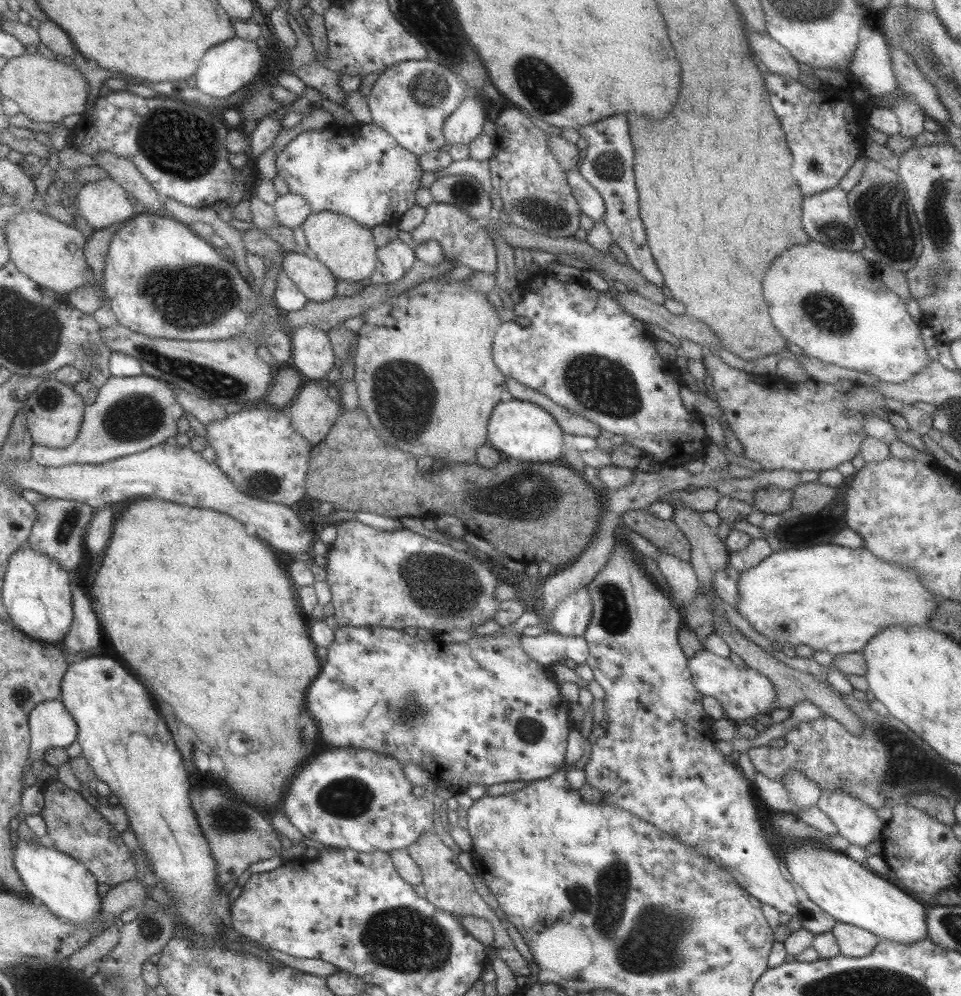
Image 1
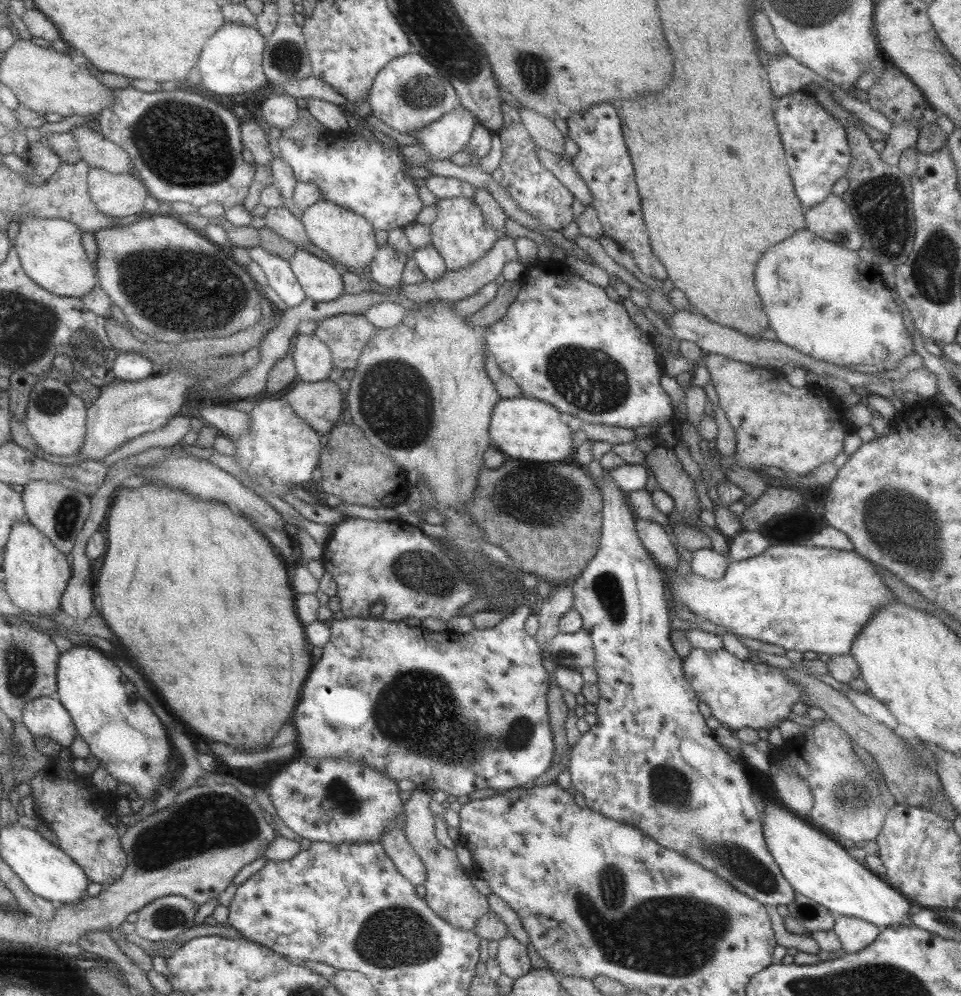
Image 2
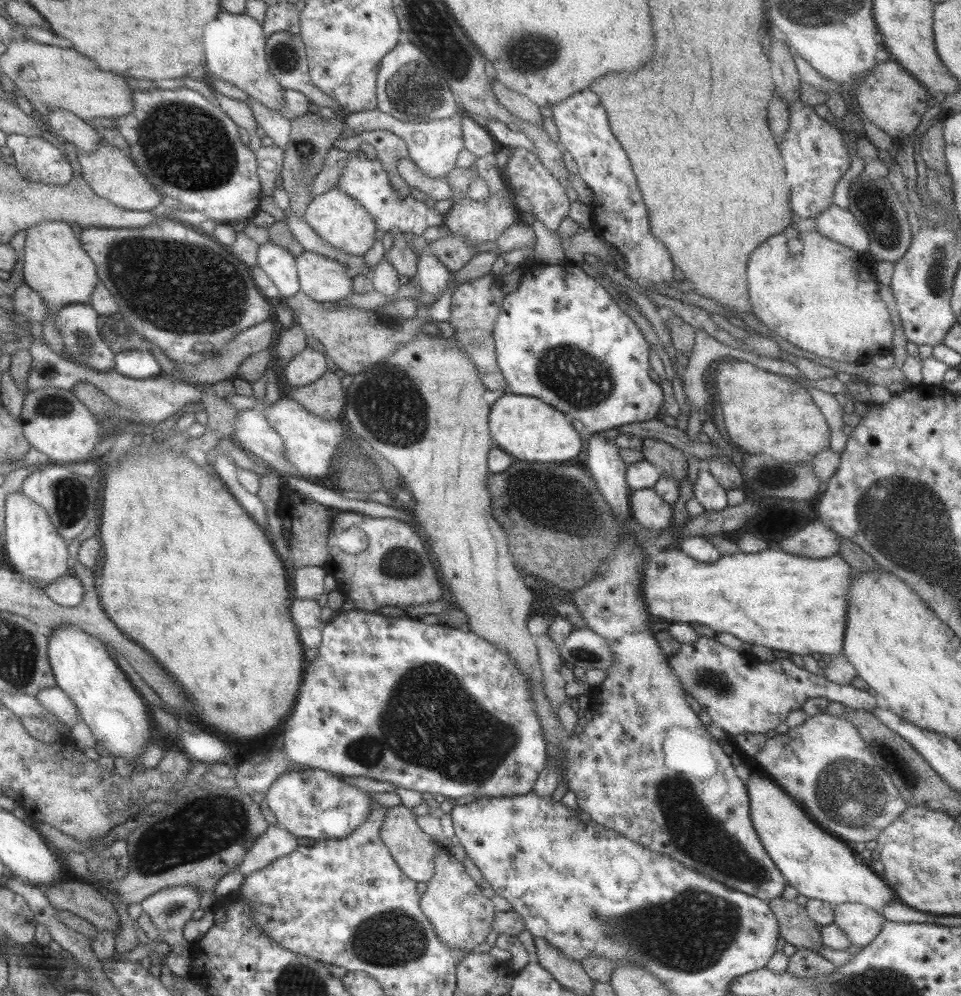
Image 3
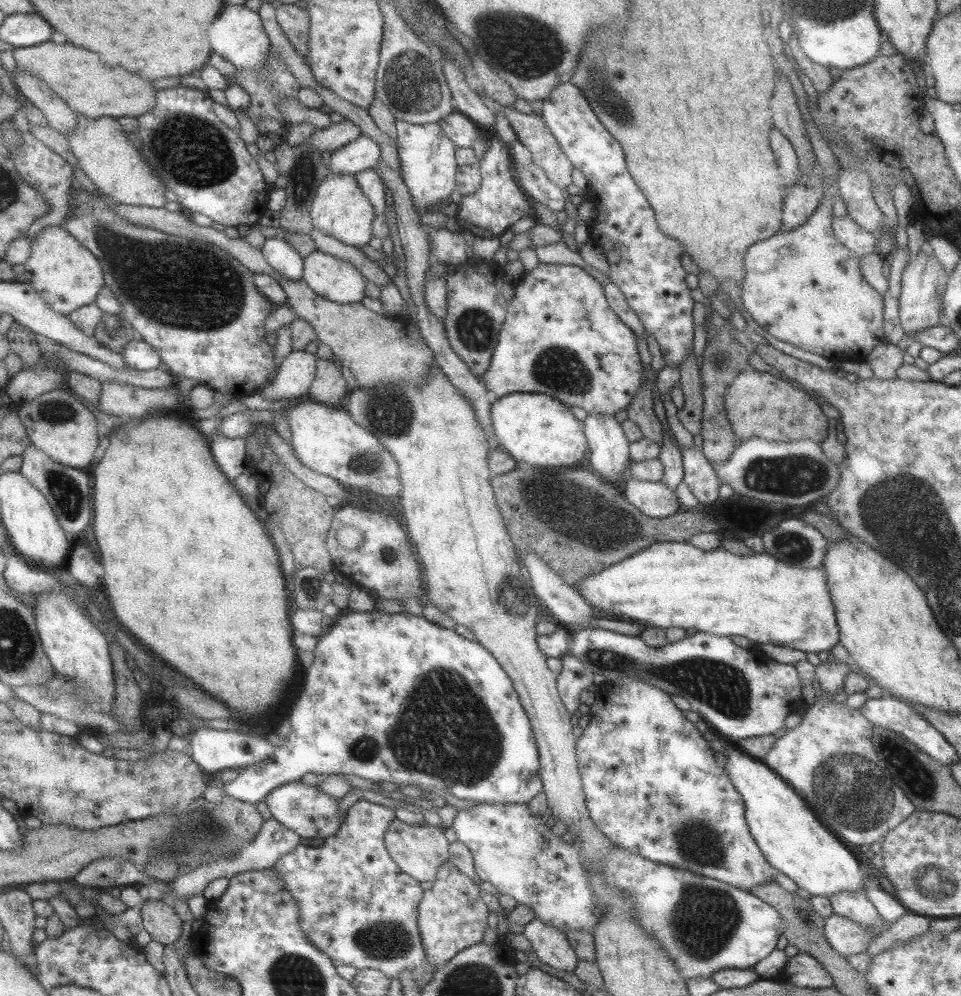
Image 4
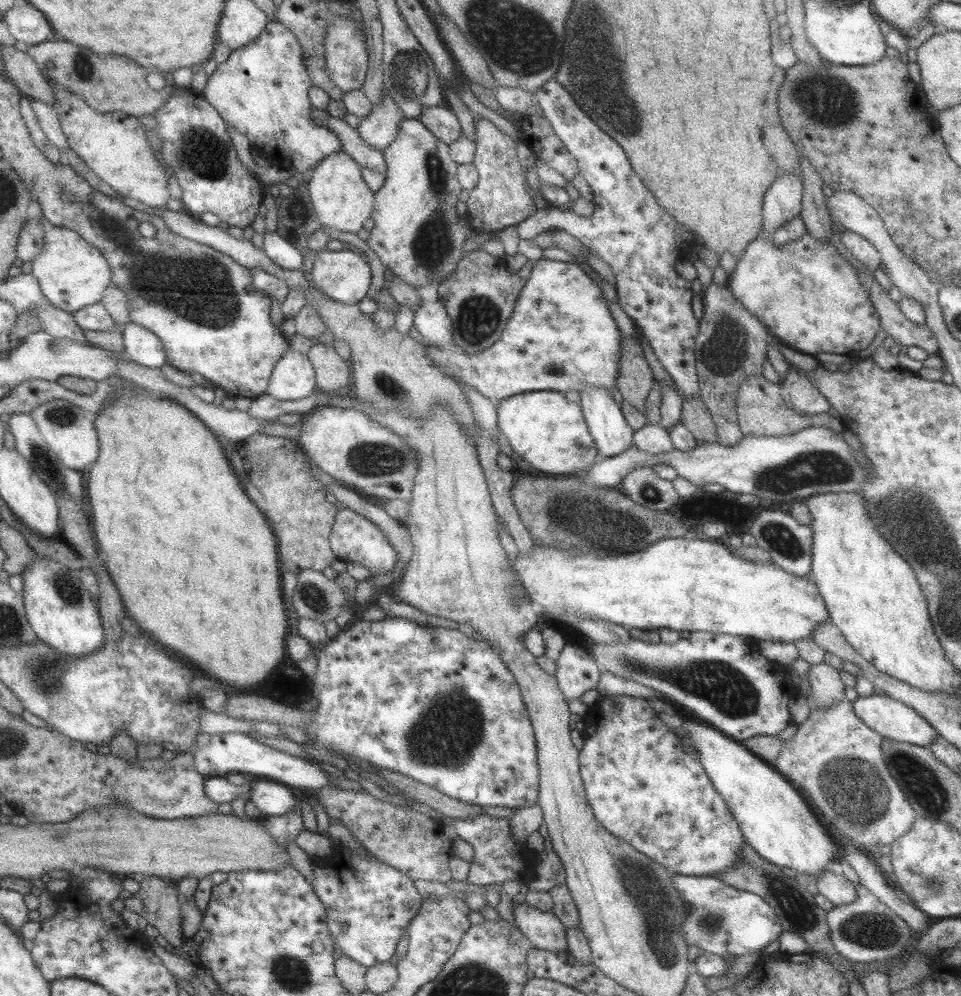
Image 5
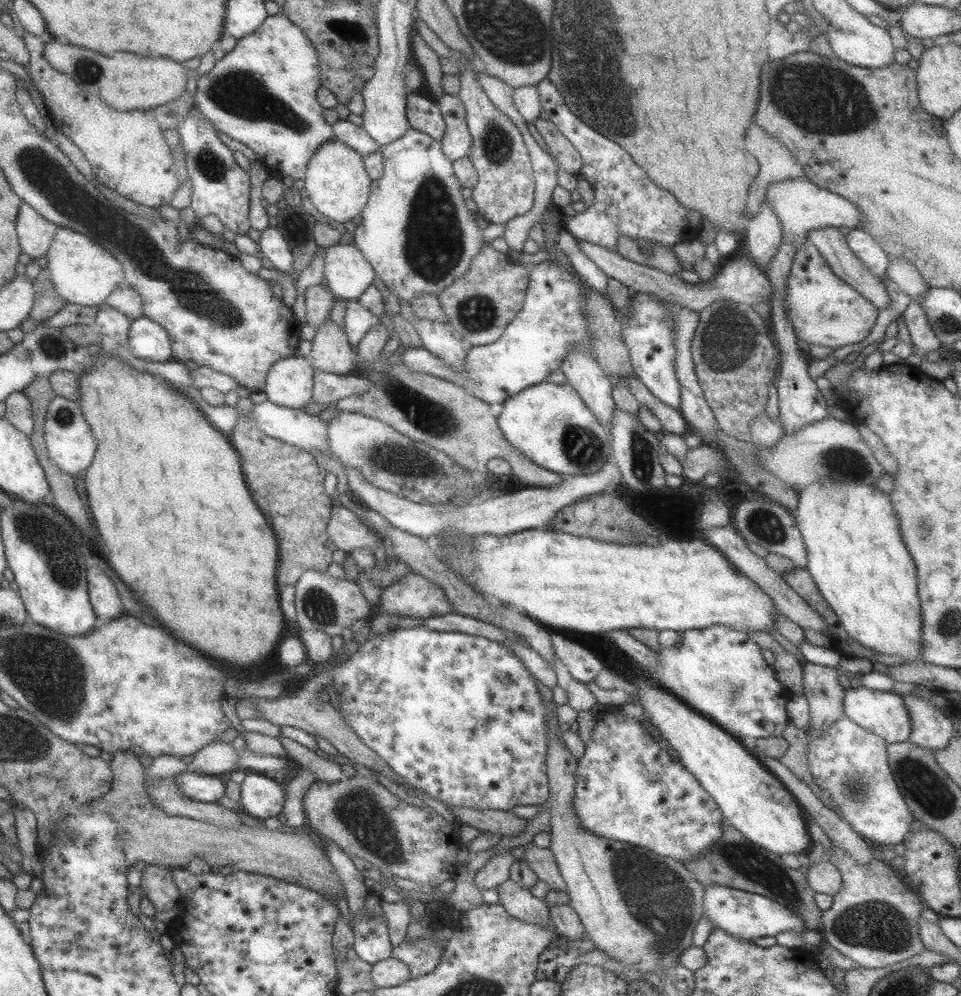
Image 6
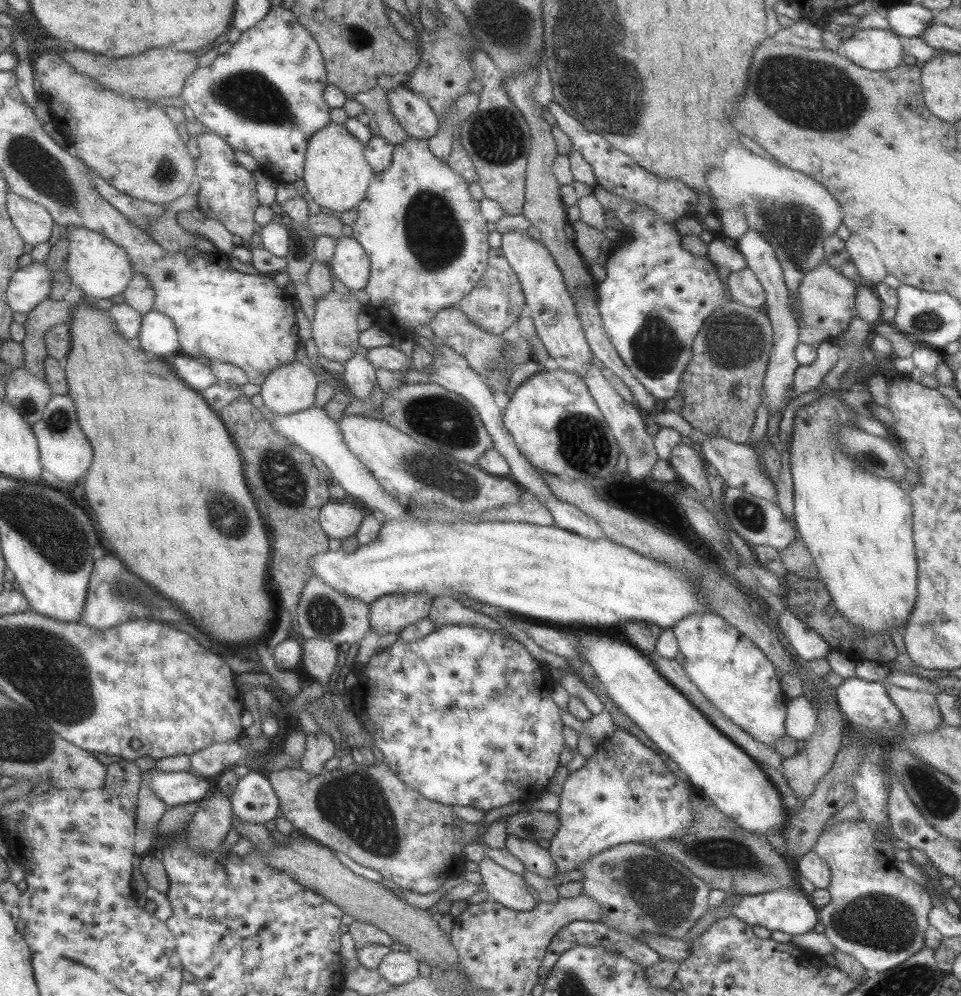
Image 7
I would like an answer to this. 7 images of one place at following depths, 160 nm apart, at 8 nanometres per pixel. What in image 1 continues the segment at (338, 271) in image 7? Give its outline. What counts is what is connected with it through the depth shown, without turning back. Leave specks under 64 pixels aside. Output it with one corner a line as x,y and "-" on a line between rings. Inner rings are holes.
289,251
283,255
282,270
299,292
305,296
306,301
325,302
336,296
335,284
337,281
331,276
331,272
309,253
303,255

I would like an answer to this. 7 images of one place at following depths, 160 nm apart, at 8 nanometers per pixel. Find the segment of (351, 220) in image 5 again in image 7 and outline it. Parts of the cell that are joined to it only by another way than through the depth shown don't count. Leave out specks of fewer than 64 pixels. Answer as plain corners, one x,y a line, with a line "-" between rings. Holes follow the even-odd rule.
331,120
311,135
304,154
302,179
315,204
337,215
359,205
374,175
363,153
364,146
342,124

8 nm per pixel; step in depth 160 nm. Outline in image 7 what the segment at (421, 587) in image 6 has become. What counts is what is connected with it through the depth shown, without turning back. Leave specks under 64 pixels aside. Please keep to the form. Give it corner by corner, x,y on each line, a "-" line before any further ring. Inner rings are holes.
424,592
393,593
376,598
368,604
370,630
377,634
387,634
388,632
399,632
405,626
415,624
418,620
426,618
433,598

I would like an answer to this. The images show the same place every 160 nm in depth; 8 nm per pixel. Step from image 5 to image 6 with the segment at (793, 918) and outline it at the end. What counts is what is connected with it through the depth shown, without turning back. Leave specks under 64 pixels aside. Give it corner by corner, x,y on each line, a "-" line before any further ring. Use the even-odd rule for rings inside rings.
725,819
720,820
721,834
715,842
706,848
698,857
691,857
685,862
685,868
695,874
697,882
705,886
726,886
762,894
764,897
787,905
803,920
805,929
819,932
821,911
816,907
814,894
816,893
798,870
785,868
775,853
761,848
748,841
736,828

